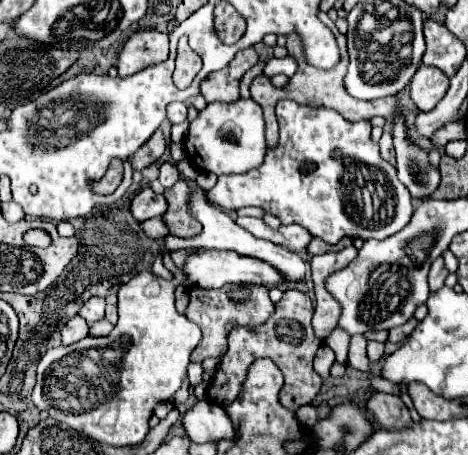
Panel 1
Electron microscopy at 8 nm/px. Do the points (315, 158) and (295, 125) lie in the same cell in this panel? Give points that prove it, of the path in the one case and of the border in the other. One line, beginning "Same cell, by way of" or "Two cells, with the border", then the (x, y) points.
Same cell, by way of (306, 141)

